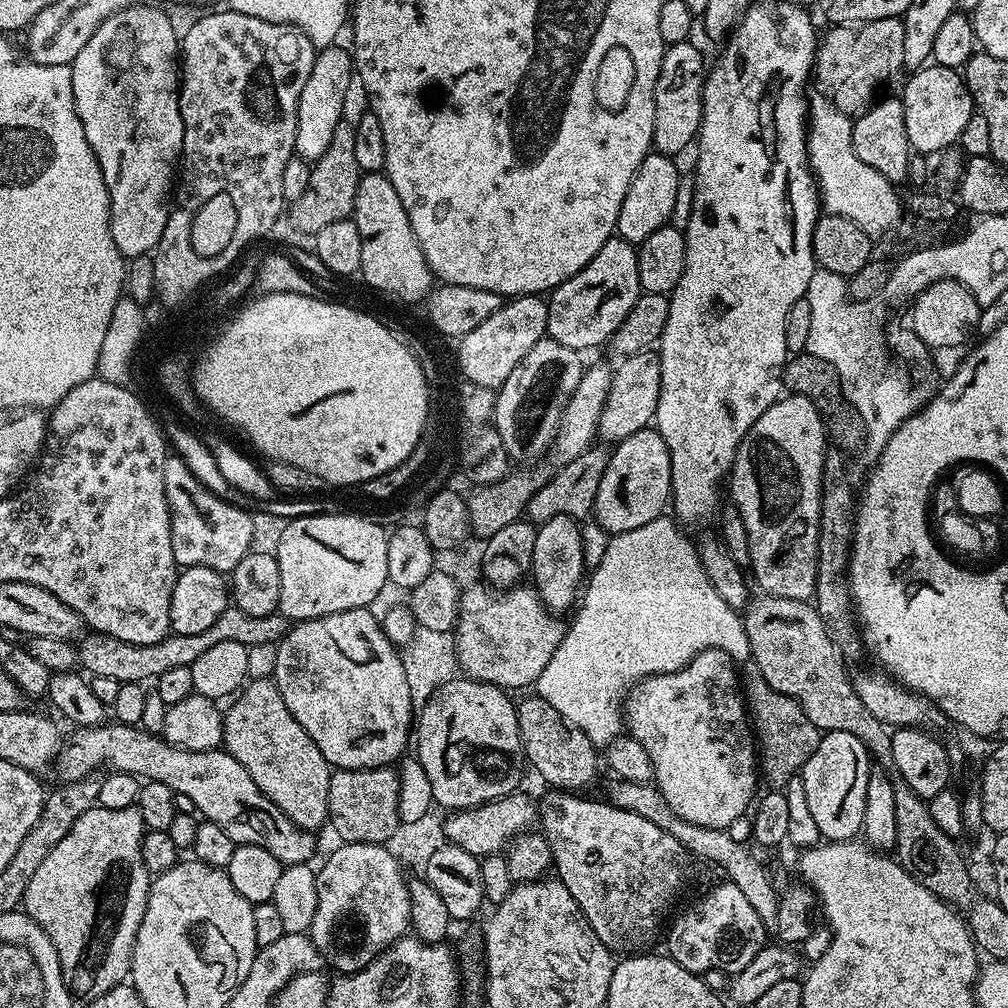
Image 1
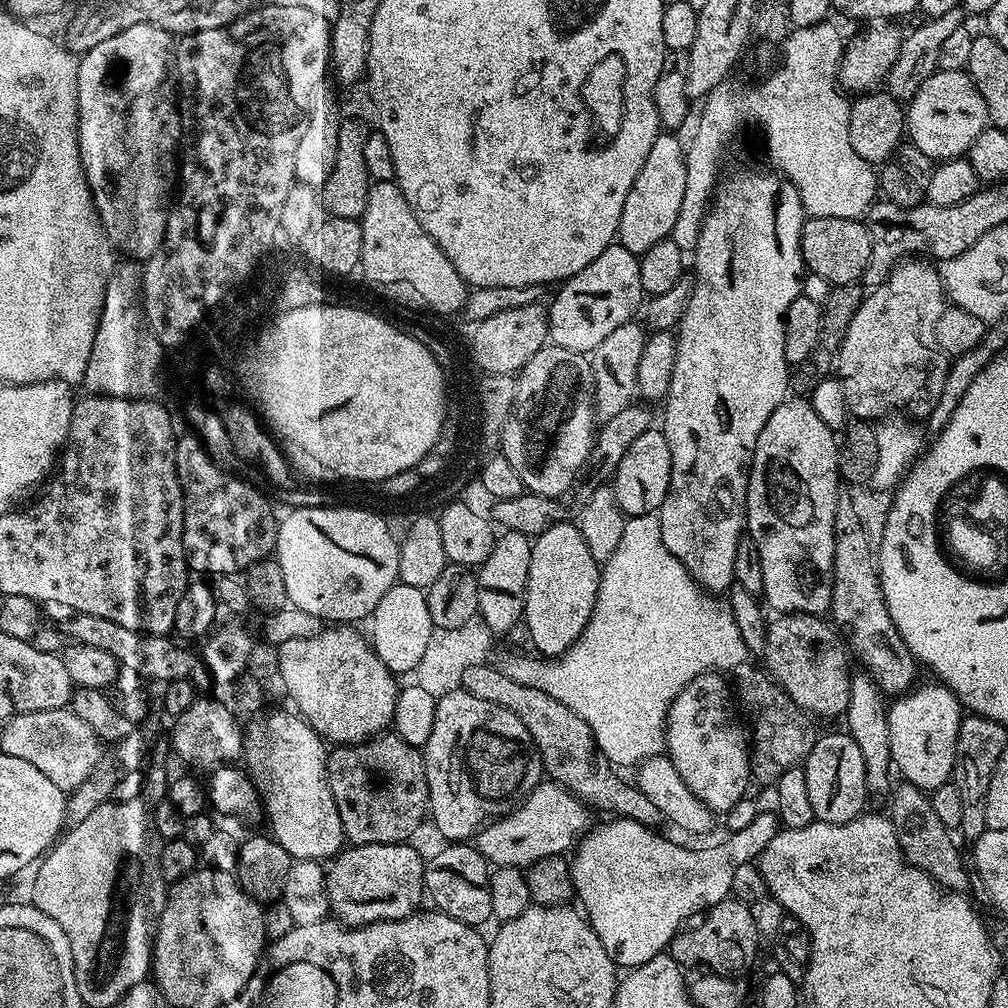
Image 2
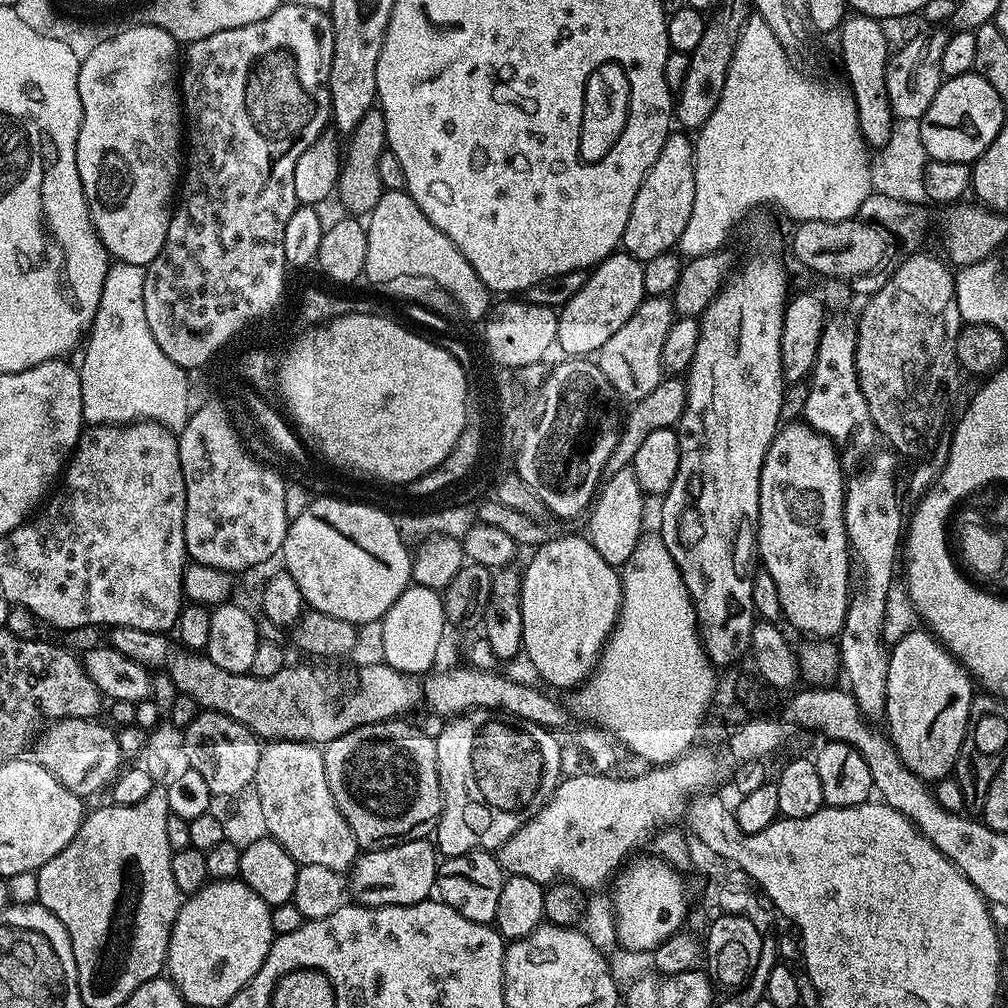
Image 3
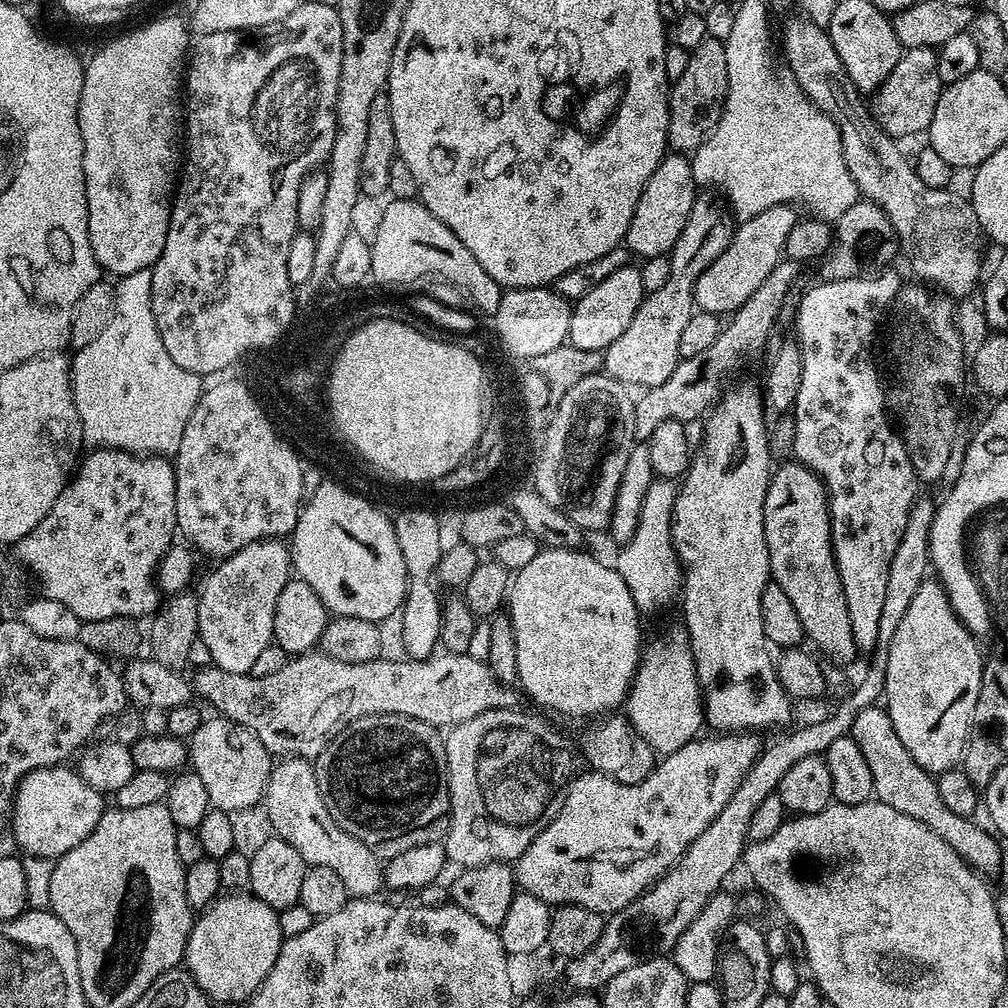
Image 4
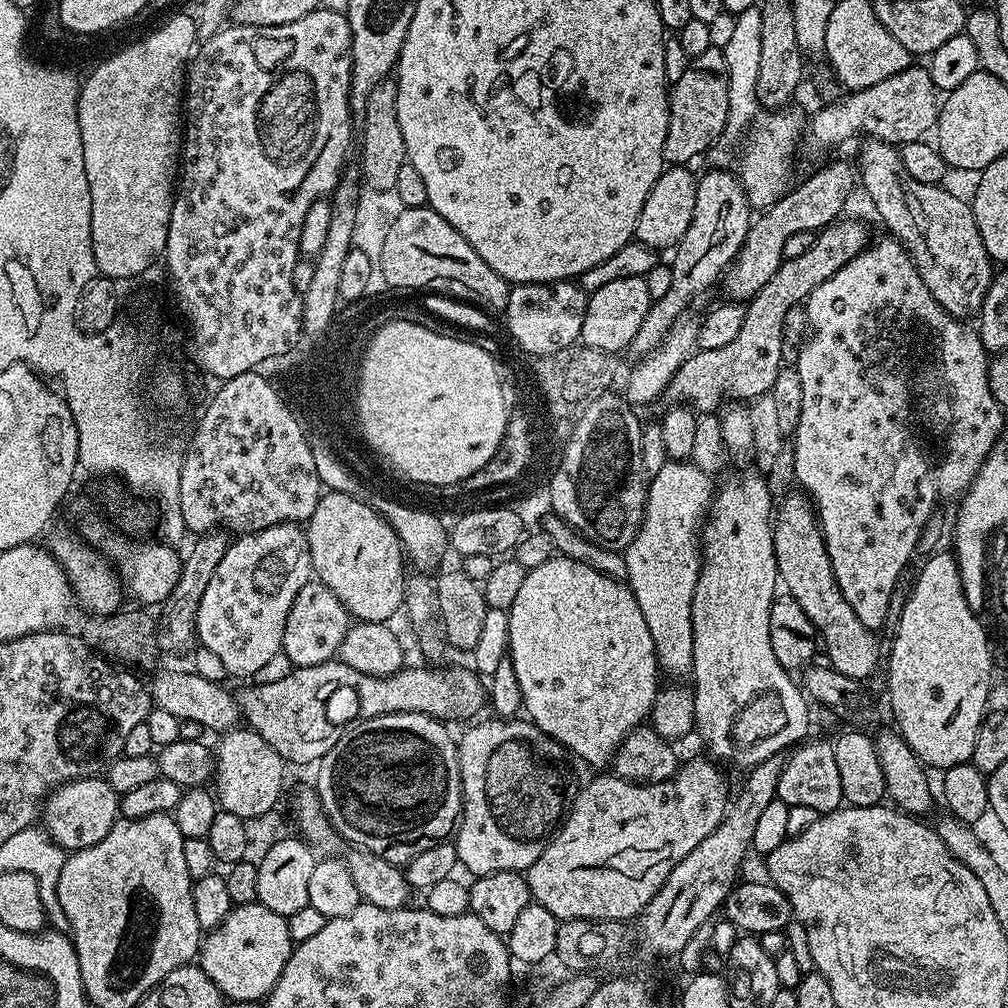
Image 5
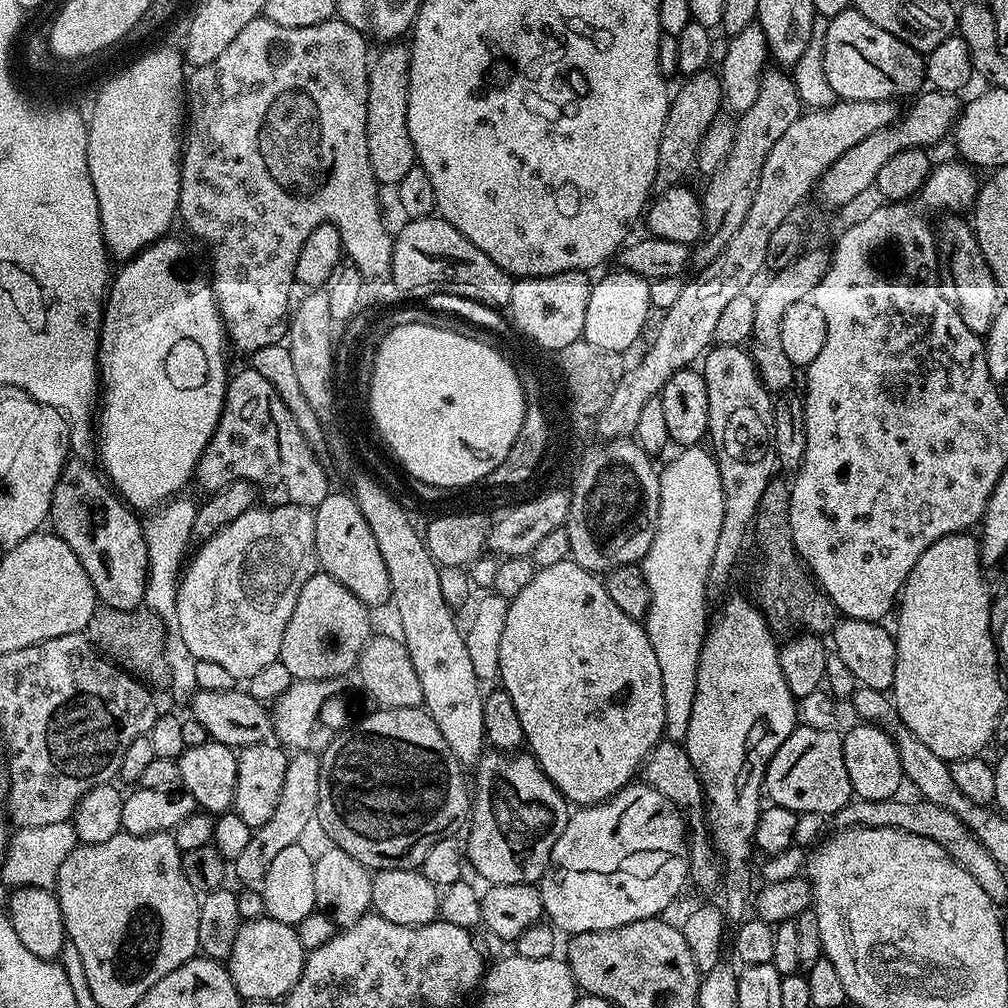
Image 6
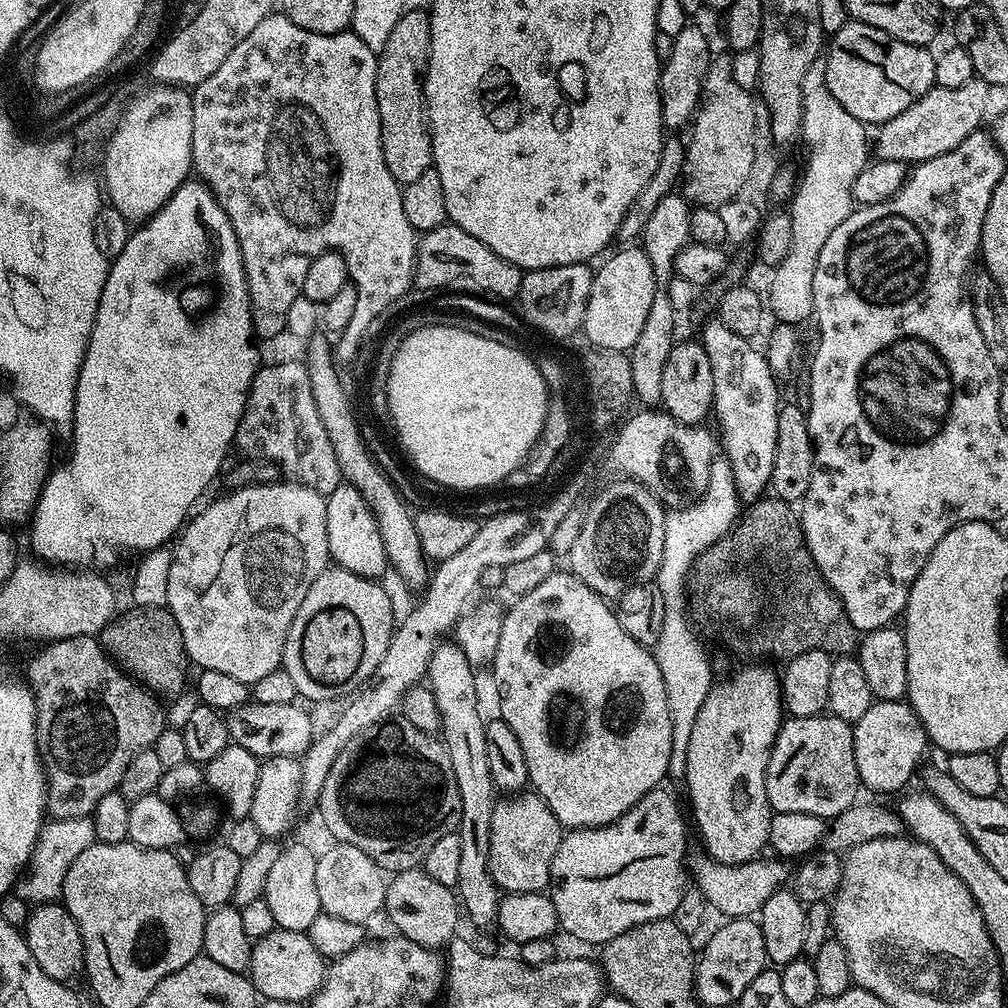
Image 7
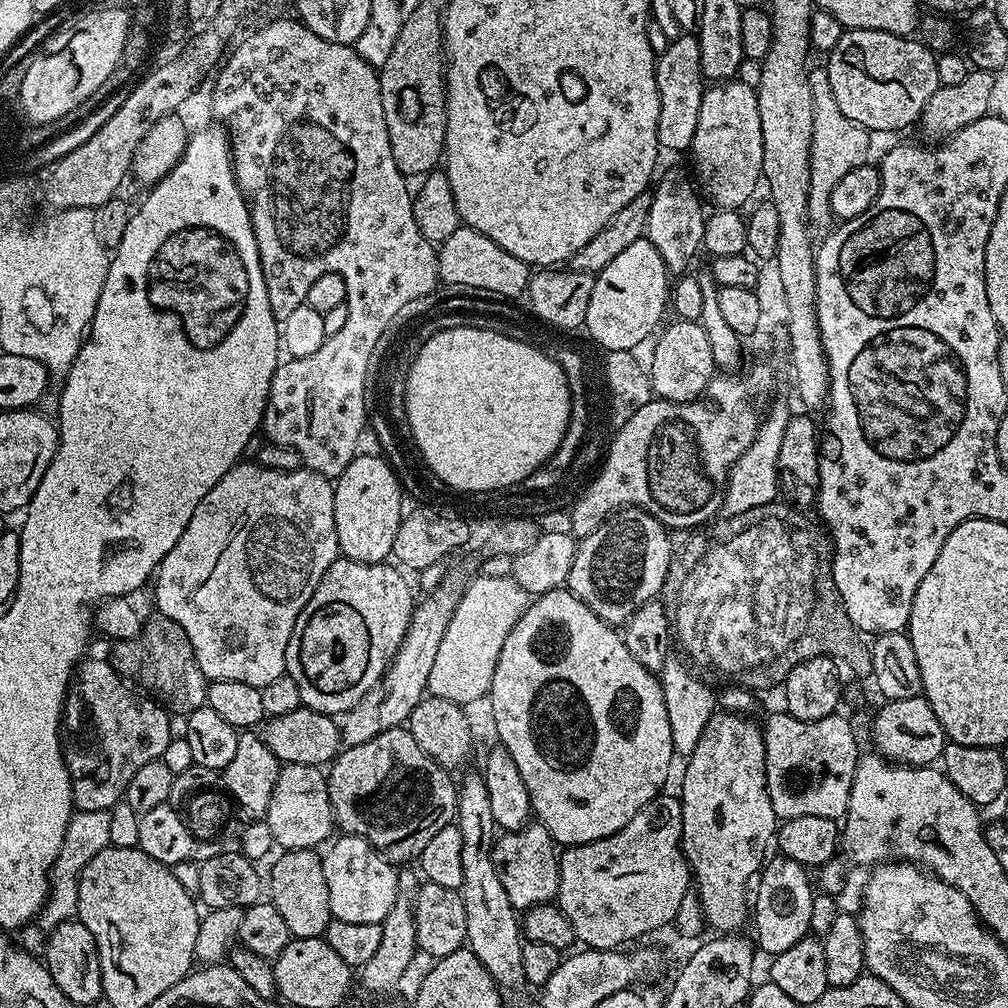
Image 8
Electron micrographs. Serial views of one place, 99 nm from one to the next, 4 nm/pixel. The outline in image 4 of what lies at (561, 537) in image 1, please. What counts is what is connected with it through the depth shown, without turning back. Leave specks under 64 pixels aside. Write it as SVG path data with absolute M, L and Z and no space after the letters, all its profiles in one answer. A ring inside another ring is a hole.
M544 548L528 563L522 566L511 577L510 587L506 597L506 612L512 617L512 629L514 638L518 642L518 684L524 692L540 708L548 712L557 712L568 720L584 720L587 716L600 718L605 714L612 714L616 708L628 699L628 690L632 686L632 679L636 676L642 659L642 640L640 644L640 618L642 612L639 610L631 597L630 587L622 580L611 563L603 564L596 556L591 556L585 550L575 548Z

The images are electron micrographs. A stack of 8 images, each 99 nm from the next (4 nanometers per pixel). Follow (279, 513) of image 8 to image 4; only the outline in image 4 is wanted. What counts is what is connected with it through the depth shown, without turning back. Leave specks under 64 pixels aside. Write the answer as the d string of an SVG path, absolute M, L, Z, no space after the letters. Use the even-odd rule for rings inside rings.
M269 538L246 546L217 564L220 565L205 578L204 589L198 592L198 639L206 642L206 650L210 650L210 658L215 667L227 672L251 673L261 651L273 643L274 606L278 602L278 594L282 594L282 586L286 586L294 572L290 548L279 539Z

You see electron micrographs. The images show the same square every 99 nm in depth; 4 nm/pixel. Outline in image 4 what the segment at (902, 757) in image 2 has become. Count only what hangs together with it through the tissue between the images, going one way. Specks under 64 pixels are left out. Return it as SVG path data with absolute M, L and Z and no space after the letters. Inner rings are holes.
M927 578L918 586L917 594L911 599L906 614L894 631L888 650L882 700L890 722L894 722L894 730L898 730L898 738L902 738L902 746L910 750L910 758L914 758L918 766L933 774L957 767L963 761L964 748L968 745L968 731L972 725L974 706L978 702L985 657L980 656L982 648L976 637L956 617L939 580Z

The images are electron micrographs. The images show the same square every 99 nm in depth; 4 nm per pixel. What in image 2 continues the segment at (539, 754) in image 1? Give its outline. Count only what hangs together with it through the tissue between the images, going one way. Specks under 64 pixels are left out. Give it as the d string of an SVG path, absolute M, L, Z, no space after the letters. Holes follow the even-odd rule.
M487 663L470 666L464 671L461 682L461 687L465 691L484 701L500 704L519 718L529 730L539 750L545 775L553 783L562 785L594 810L596 808L610 812L609 815L634 820L648 828L657 829L665 823L662 810L642 794L635 783L629 781L626 783L624 779L617 776L615 773L617 771L598 747L590 726L568 706L562 705L562 702L558 702L545 691L514 682Z

